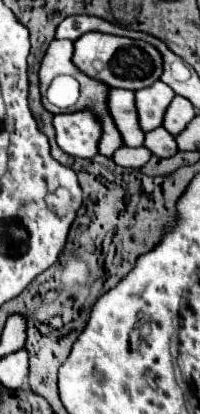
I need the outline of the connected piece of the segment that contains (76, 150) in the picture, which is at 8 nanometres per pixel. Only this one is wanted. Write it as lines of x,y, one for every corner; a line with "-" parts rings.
77,110
73,114
57,114
53,126
57,130
57,144
63,152
79,158
93,158
99,154
103,128
95,112

